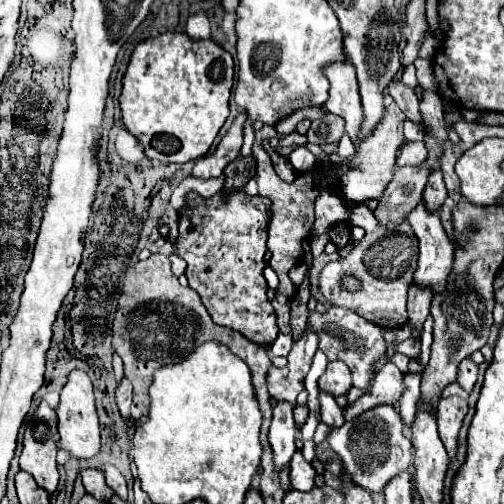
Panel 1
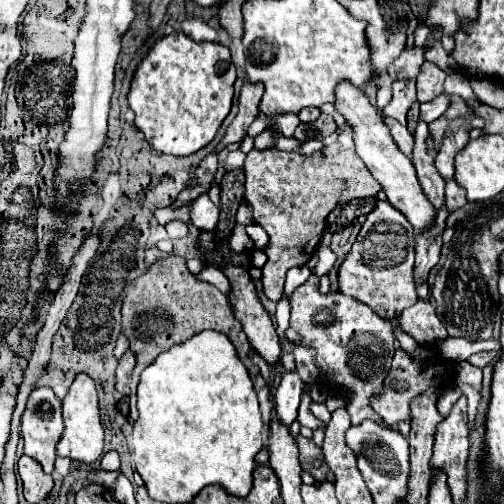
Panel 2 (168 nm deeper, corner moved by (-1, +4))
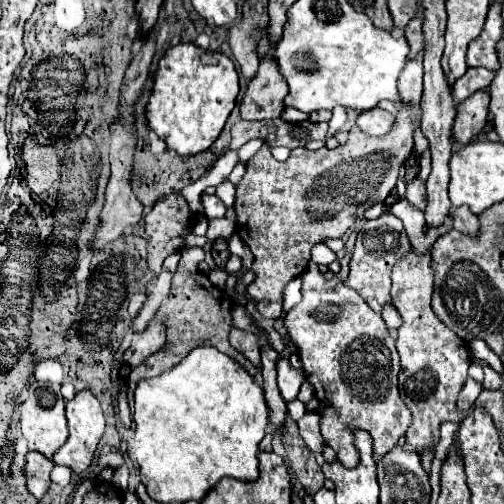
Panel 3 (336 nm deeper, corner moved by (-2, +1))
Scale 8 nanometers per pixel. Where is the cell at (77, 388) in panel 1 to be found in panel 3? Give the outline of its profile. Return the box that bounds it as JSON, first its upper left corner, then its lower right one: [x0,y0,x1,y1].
[54,390,104,474]

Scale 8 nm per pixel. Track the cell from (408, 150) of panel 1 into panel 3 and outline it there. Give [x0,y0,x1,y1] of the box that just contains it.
[356,108,394,136]

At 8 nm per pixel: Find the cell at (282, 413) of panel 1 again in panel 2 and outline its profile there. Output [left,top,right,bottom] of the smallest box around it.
[275,371,303,425]

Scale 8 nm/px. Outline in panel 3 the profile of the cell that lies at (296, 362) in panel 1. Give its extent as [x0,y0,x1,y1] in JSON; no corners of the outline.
[230,328,260,368]

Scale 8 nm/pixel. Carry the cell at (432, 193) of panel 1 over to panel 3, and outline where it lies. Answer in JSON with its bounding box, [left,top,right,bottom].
[452,90,490,146]

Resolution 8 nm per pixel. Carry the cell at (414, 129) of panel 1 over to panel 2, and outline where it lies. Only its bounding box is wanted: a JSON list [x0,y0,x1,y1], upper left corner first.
[421,93,449,123]

